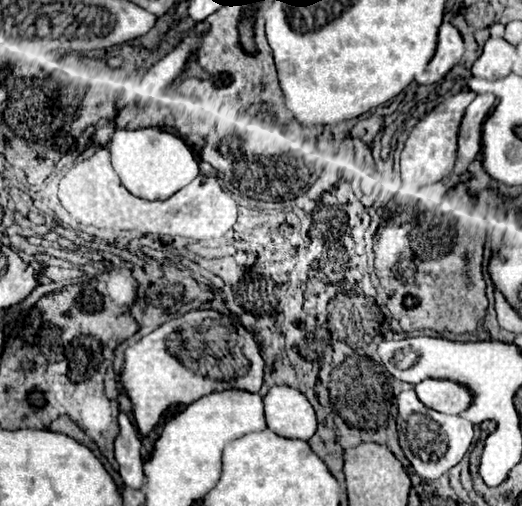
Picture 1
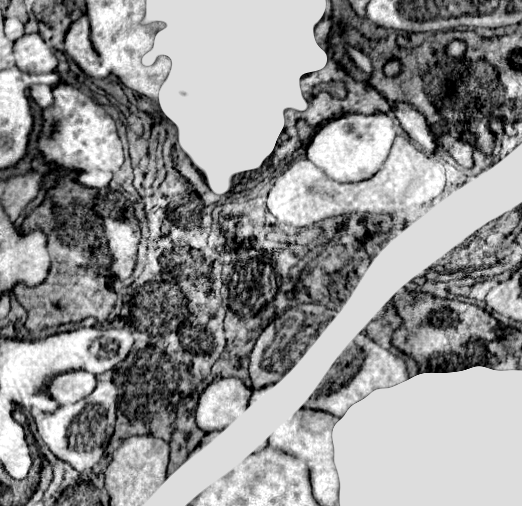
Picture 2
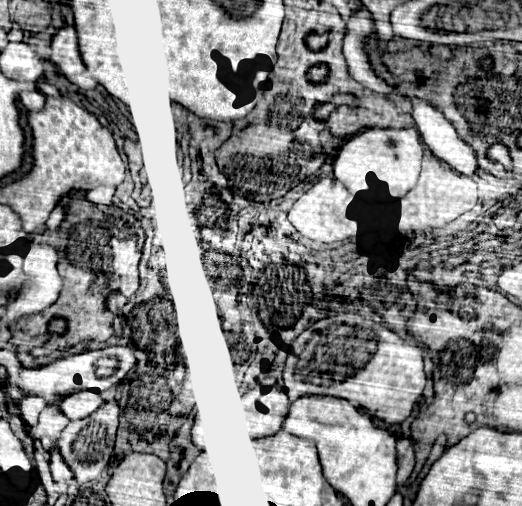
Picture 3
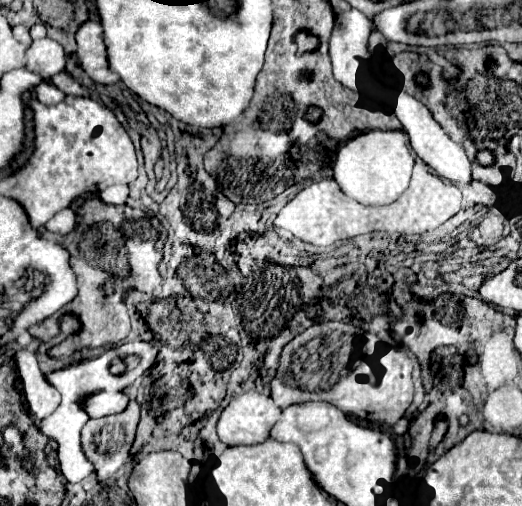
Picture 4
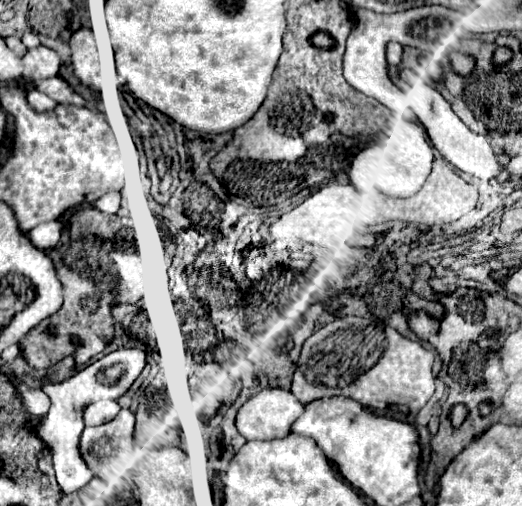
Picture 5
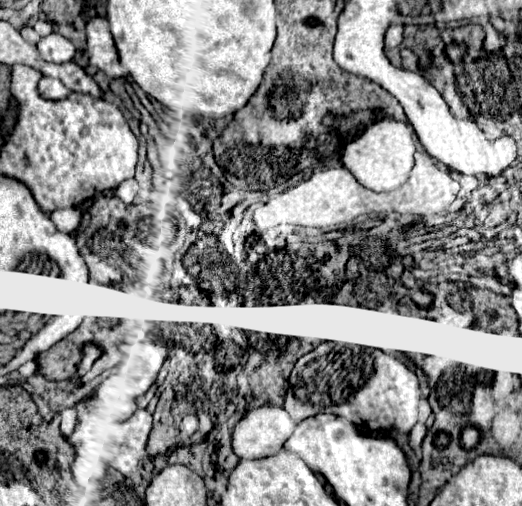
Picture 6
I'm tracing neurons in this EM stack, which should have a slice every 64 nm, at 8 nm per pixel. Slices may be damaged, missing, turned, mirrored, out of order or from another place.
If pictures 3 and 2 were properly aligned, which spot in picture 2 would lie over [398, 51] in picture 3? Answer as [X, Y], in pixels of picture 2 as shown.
[376, 42]

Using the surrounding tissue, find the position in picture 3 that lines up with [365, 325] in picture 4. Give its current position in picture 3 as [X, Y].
[383, 320]

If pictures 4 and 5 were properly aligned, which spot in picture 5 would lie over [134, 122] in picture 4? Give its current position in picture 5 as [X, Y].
[135, 127]

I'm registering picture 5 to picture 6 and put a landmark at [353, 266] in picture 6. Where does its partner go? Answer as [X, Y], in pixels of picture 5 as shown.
[367, 276]

